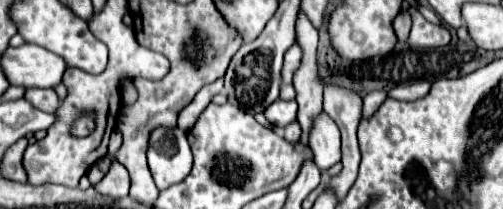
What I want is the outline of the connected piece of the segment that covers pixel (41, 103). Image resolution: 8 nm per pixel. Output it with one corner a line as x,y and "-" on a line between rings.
27,88
25,98
39,110
43,112
55,112
61,106
61,98
53,88

